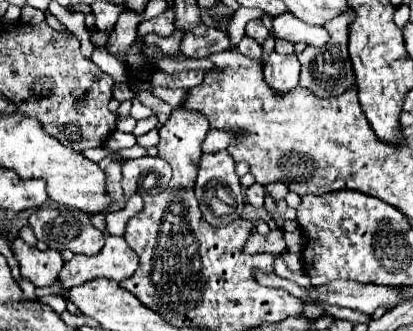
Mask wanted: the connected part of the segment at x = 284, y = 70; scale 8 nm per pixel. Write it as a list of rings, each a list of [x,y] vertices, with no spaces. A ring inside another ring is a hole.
[[[273,52],[263,70],[265,82],[275,94],[287,94],[299,84],[299,62],[295,56],[283,56]]]

